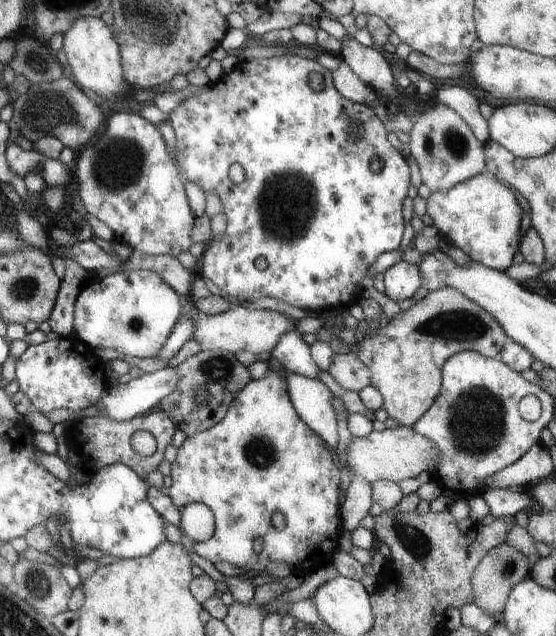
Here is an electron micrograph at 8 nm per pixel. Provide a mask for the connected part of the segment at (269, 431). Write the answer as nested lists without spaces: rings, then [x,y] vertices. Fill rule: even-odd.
[[[268,368],[267,375],[259,380],[251,380],[246,386],[235,394],[233,401],[230,402],[225,416],[221,418],[209,429],[198,431],[192,436],[186,436],[181,447],[177,450],[175,459],[171,462],[171,486],[166,490],[166,494],[171,499],[175,507],[185,507],[188,503],[202,503],[211,510],[214,517],[214,530],[212,536],[205,541],[199,543],[193,542],[191,550],[198,557],[215,562],[225,562],[230,566],[236,567],[239,571],[248,572],[254,571],[257,575],[267,575],[266,568],[269,564],[285,564],[289,567],[290,574],[293,576],[304,576],[305,574],[323,566],[332,557],[337,548],[336,541],[339,539],[342,528],[342,519],[340,518],[340,505],[338,505],[338,485],[340,484],[339,472],[333,463],[332,457],[326,445],[317,437],[308,427],[305,422],[295,413],[291,400],[287,393],[284,372],[271,371]],[[273,512],[281,512],[287,518],[287,526],[282,530],[275,530],[269,522]]]

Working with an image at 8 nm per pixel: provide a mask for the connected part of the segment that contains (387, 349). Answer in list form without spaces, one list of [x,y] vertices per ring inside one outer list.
[[[448,287],[429,291],[408,310],[385,319],[386,326],[371,330],[369,336],[364,335],[364,339],[357,342],[356,358],[369,370],[370,385],[381,394],[387,417],[403,427],[410,428],[432,406],[440,386],[441,368],[447,358],[460,351],[474,351],[483,357],[496,358],[509,342],[499,322],[489,312]]]

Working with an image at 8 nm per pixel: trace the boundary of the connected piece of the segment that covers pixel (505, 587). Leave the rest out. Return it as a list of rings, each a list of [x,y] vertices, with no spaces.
[[[506,543],[490,549],[489,553],[476,564],[470,577],[470,586],[474,597],[473,603],[481,610],[498,617],[502,612],[511,588],[522,578],[529,576],[530,568],[528,561]]]

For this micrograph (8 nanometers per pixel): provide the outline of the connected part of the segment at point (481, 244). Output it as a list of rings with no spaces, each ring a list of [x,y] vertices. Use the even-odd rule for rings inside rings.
[[[485,171],[450,190],[431,193],[426,213],[440,238],[461,249],[473,263],[495,271],[505,271],[512,264],[520,244],[520,221],[524,213],[509,187]]]

